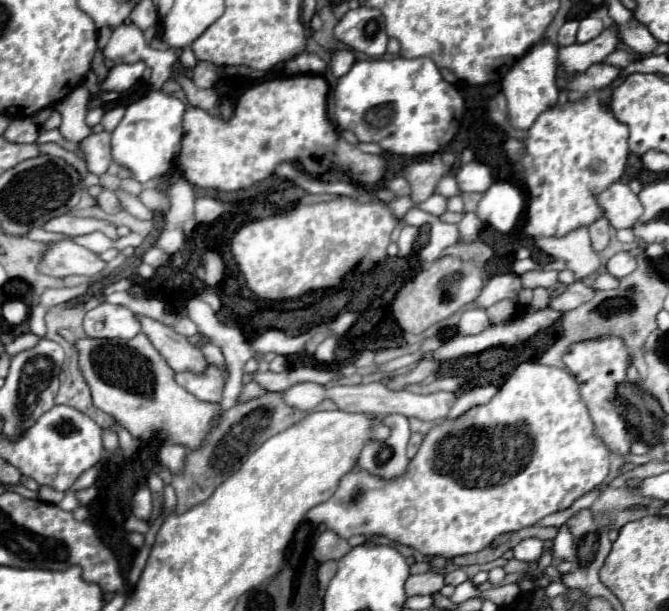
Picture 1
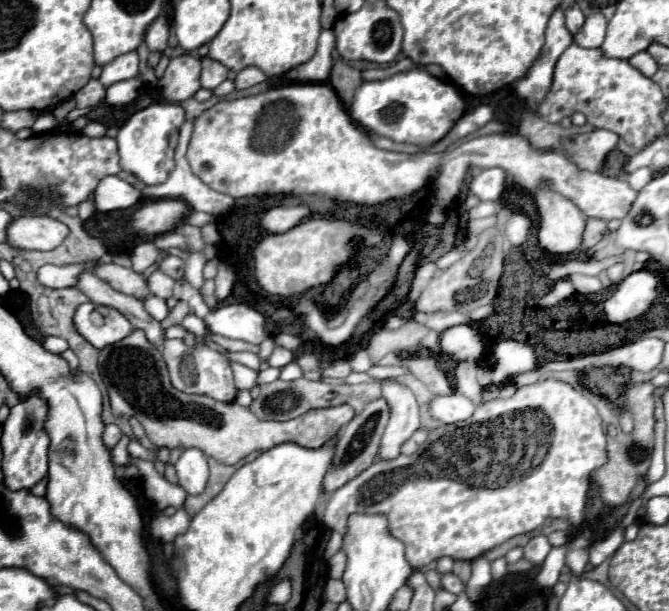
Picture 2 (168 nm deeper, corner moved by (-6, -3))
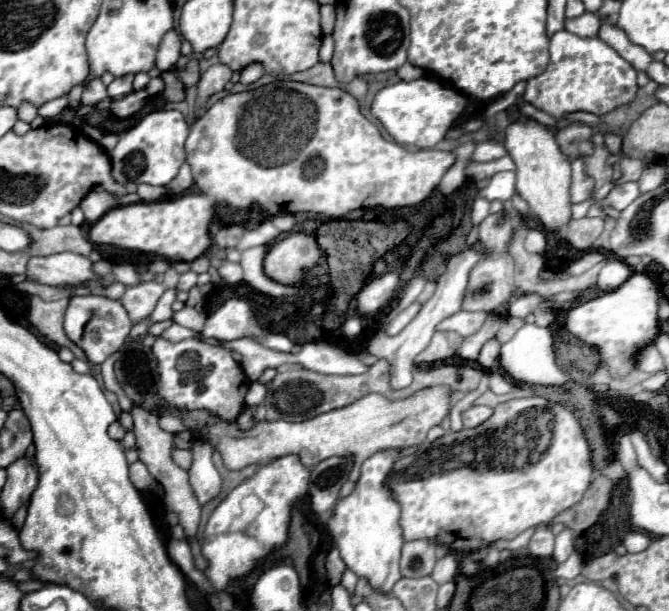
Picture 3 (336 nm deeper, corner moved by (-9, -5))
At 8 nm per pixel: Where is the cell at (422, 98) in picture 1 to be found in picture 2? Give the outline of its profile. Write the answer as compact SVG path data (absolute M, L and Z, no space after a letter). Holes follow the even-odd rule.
M414 68L382 82L362 82L350 106L350 116L368 132L392 138L394 142L432 144L452 130L462 118L464 108L464 98L456 86L430 76L426 70Z

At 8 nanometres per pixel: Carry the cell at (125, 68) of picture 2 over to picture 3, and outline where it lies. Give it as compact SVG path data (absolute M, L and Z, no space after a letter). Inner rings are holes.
M125 74L121 78L115 78L109 86L107 86L107 92L109 92L109 98L123 98L127 94L133 92L133 74Z

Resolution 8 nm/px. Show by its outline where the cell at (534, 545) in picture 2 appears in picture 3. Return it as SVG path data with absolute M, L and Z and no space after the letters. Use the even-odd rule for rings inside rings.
M539 526L529 540L529 554L533 558L551 558L555 536L547 526Z

